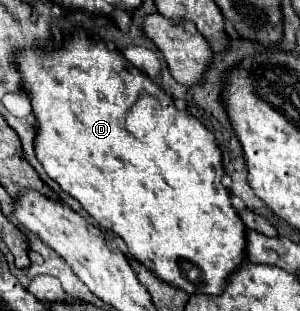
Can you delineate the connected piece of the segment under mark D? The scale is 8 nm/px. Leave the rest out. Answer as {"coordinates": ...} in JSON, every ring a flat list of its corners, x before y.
{"coordinates":[[72,35,70,39,64,39,60,47,28,47,18,51,16,57,16,69,20,73,22,91,28,95,32,103,32,115,36,117,36,139,34,139,34,151,36,157,42,161,44,171,50,179,54,179,60,189,74,199,80,201,80,205,92,215,100,227,114,231,124,239,128,245,130,257,140,261,144,267,148,267,152,273,156,273,162,281,184,289,186,293,210,293,220,295,226,283,226,277,244,261,244,223,238,217,236,209,230,205,230,195,226,187,220,183,224,169,222,169,222,153,216,145,214,135,192,115,188,115,184,109,178,109,174,99,166,95,160,85,156,85,148,75,144,75,138,67,134,67,130,61,124,59,120,51,110,51,102,41,94,41,88,35]]}

